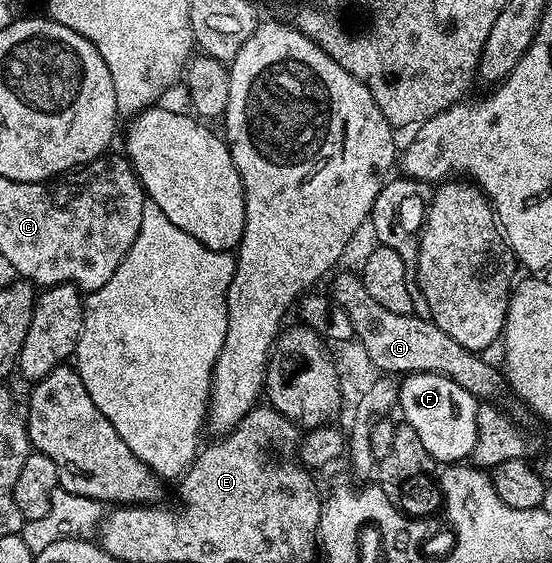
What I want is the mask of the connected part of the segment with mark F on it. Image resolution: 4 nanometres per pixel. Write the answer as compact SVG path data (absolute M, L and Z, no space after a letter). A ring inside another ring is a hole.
M433 372L406 375L398 385L398 390L397 406L400 411L403 409L402 421L409 428L413 428L413 432L417 432L421 445L425 447L425 452L429 452L429 456L434 458L436 463L459 464L474 455L477 444L477 412L481 405L480 399L465 392L465 388L461 388L461 384Z

